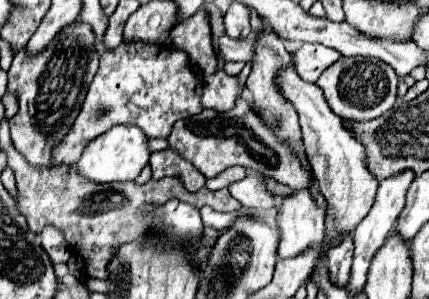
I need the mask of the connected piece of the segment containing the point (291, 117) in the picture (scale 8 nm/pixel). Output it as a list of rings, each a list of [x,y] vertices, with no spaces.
[[[266,26],[264,32],[262,32],[260,36],[256,36],[256,38],[258,38],[258,42],[260,42],[260,46],[256,46],[256,58],[252,60],[254,66],[252,66],[252,72],[250,72],[248,80],[246,80],[246,88],[248,88],[250,94],[252,94],[252,102],[254,102],[256,110],[258,110],[258,114],[260,114],[262,122],[276,134],[276,138],[278,138],[282,144],[286,144],[290,150],[296,152],[296,158],[300,160],[302,168],[310,174],[310,186],[308,186],[306,190],[312,194],[314,202],[316,202],[320,208],[328,210],[330,204],[328,204],[328,200],[324,198],[324,194],[320,192],[320,188],[318,188],[318,184],[316,184],[314,170],[312,170],[312,166],[310,166],[310,162],[308,162],[306,150],[304,150],[302,130],[300,130],[300,124],[298,124],[298,114],[296,114],[292,102],[284,98],[284,94],[282,94],[282,90],[280,90],[280,86],[278,86],[278,80],[276,80],[276,78],[278,78],[278,70],[288,68],[288,66],[292,64],[292,58],[290,58],[290,54],[286,52],[284,42],[278,38],[278,34],[276,34],[274,30],[270,30],[270,26]]]

